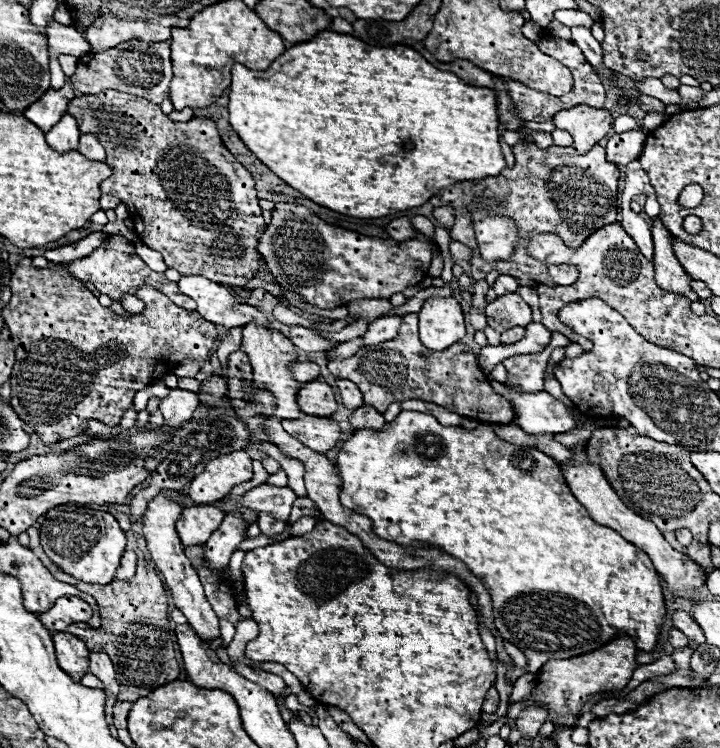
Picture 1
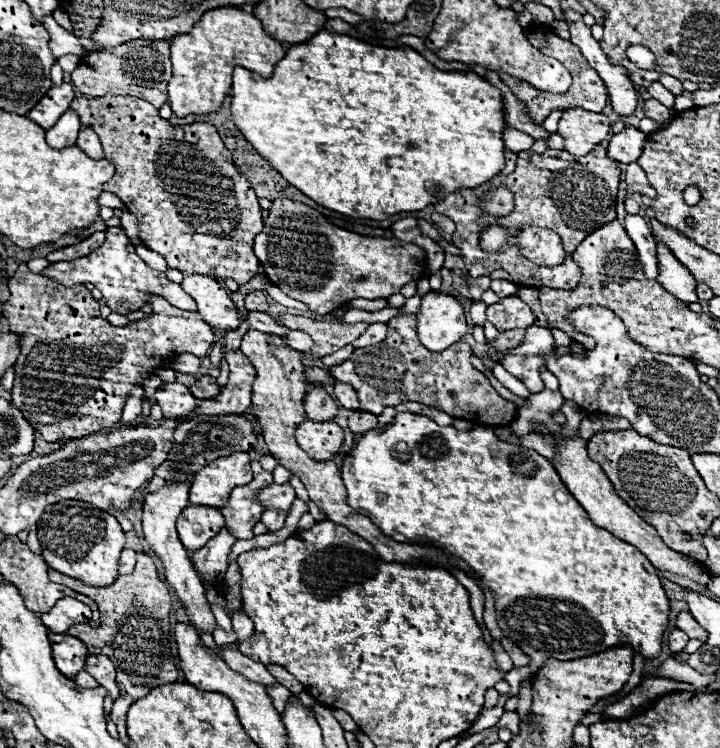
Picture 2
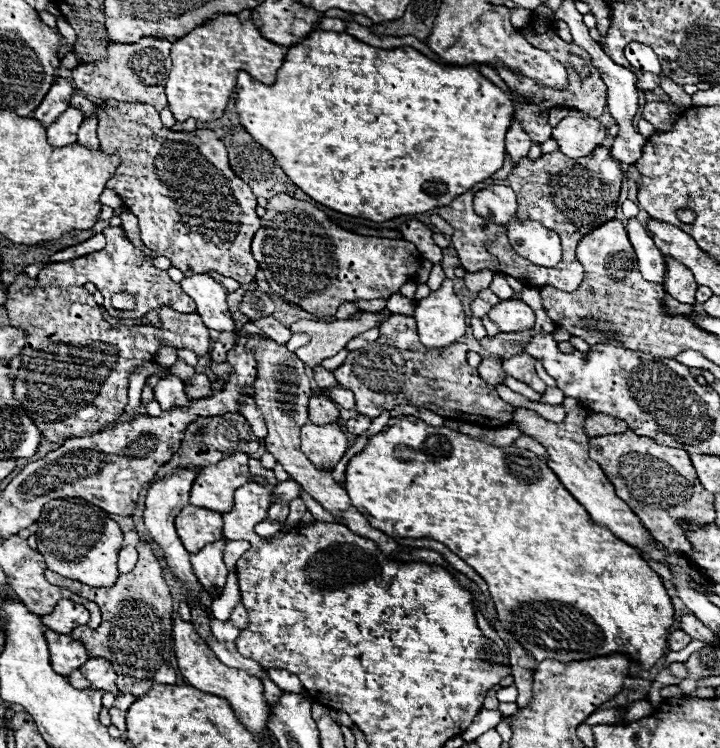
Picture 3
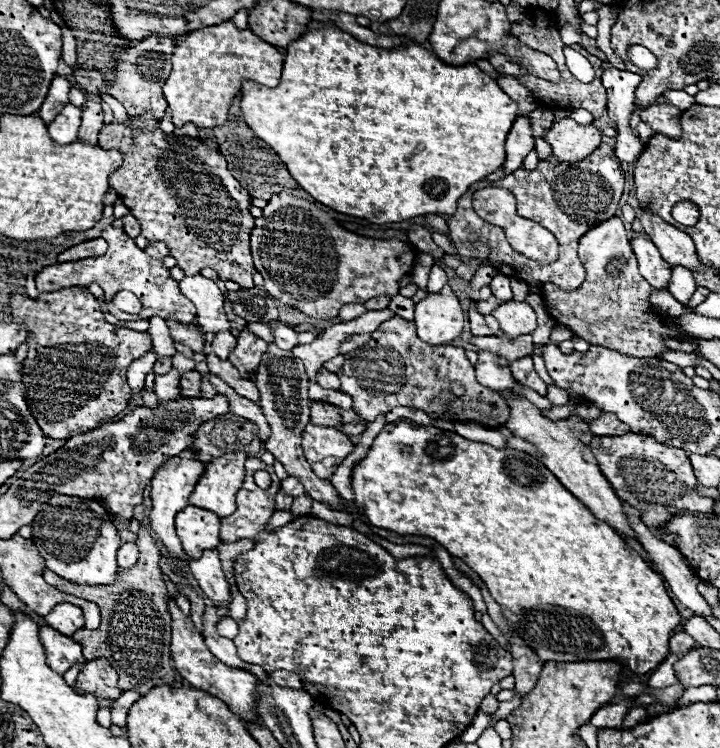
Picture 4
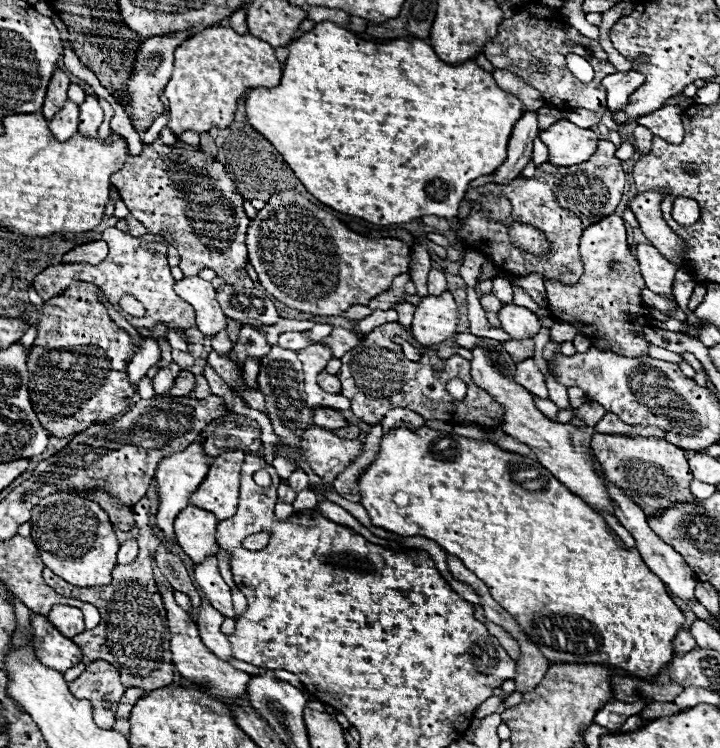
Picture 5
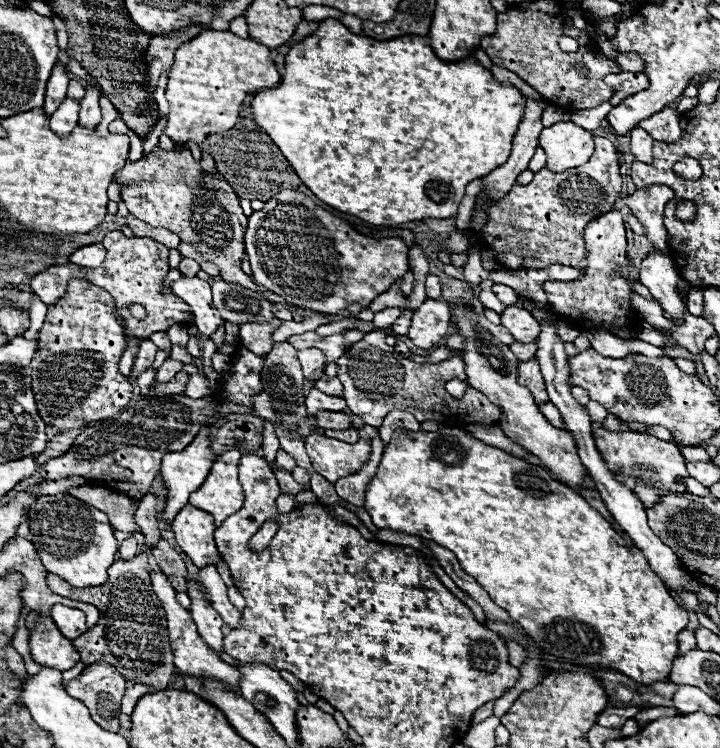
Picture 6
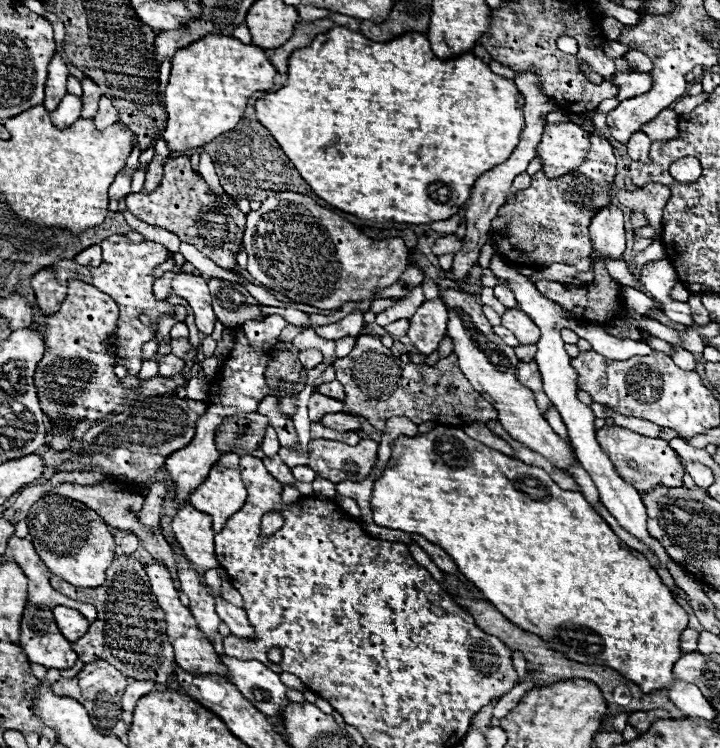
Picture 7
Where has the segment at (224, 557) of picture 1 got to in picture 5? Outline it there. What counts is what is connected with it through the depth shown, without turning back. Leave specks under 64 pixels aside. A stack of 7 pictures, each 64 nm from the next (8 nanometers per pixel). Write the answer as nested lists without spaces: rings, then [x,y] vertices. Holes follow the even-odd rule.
[[[206,558],[202,564],[194,566],[194,576],[198,586],[204,590],[206,598],[210,604],[224,616],[224,618],[234,618],[234,608],[230,600],[230,588],[222,580],[218,572],[218,560],[216,558]]]

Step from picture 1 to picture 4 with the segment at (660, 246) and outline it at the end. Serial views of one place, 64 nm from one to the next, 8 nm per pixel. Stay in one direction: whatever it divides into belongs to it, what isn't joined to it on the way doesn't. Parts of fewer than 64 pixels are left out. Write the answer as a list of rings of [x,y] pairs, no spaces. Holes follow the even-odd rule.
[[[674,266],[668,290],[680,304],[688,304],[688,300],[692,298],[694,290],[696,290],[696,282],[694,282],[692,272],[682,266]]]

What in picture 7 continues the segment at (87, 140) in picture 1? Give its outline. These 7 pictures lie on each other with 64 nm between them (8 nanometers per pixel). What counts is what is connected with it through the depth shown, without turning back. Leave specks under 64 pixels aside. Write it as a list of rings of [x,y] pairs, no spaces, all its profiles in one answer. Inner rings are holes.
[[[82,76],[80,82],[82,82],[82,90],[84,90],[84,94],[82,94],[82,102],[84,102],[82,118],[92,120],[96,110],[98,110],[98,98],[102,96],[102,90],[90,80],[90,76]]]

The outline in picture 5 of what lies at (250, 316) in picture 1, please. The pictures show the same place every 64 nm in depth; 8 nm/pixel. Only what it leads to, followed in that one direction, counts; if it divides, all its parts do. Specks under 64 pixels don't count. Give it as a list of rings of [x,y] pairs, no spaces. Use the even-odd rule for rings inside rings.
[[[192,276],[182,278],[174,284],[174,292],[194,306],[196,310],[196,326],[202,334],[214,336],[216,332],[226,328],[226,316],[222,314],[218,302],[216,302],[216,290],[210,282]],[[286,332],[280,336],[280,346],[286,346],[290,350],[302,350],[310,346],[312,342],[302,334],[302,332]]]

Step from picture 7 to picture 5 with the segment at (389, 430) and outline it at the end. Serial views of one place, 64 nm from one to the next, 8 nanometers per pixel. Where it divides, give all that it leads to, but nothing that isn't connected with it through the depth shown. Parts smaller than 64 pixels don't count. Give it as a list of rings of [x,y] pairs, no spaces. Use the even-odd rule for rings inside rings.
[[[394,408],[390,410],[384,418],[382,418],[382,430],[384,434],[392,428],[398,428],[398,426],[406,426],[410,424],[410,428],[420,428],[424,426],[424,418],[418,416],[416,412],[408,410],[408,408]]]

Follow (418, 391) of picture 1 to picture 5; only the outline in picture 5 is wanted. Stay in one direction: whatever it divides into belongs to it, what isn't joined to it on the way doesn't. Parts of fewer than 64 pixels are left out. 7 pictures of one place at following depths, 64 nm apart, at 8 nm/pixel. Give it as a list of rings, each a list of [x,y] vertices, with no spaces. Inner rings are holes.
[[[390,322],[374,328],[364,340],[352,348],[348,354],[340,358],[342,368],[338,378],[342,380],[342,396],[350,400],[350,410],[364,420],[366,424],[380,424],[392,408],[408,408],[420,414],[424,420],[444,420],[448,424],[468,424],[476,422],[482,426],[500,426],[504,412],[498,402],[494,402],[484,390],[478,390],[470,378],[470,362],[462,356],[452,356],[448,360],[440,360],[436,350],[422,348],[422,360],[412,362],[404,358],[404,352],[398,344],[392,342],[392,336],[410,338],[410,330],[400,328],[398,322]],[[452,378],[460,378],[468,386],[468,394],[464,400],[454,400],[446,392],[446,382]]]

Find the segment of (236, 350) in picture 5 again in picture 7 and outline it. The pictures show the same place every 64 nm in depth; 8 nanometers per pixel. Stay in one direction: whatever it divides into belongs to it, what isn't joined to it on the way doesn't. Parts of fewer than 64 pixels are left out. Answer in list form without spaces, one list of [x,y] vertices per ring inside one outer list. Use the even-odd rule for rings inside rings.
[[[274,314],[274,316],[266,316],[262,322],[244,322],[242,330],[246,332],[246,336],[250,338],[250,346],[254,346],[254,350],[272,350],[274,344],[278,344],[278,336],[280,332],[288,326],[288,322]]]

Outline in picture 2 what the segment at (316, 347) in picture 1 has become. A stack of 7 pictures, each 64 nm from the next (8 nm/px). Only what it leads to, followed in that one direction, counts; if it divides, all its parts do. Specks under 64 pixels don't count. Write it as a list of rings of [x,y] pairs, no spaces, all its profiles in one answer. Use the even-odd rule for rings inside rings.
[[[292,330],[288,336],[286,336],[286,344],[292,348],[292,350],[310,350],[310,344],[312,344],[312,338],[306,334],[306,332],[298,332],[298,330]]]

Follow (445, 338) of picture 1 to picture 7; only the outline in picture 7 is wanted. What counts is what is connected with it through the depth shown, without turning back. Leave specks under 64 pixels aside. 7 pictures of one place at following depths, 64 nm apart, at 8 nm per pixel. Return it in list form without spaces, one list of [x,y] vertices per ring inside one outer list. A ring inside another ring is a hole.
[[[438,298],[424,300],[416,314],[410,318],[410,330],[406,336],[424,356],[430,356],[432,352],[438,350],[440,340],[446,336],[446,322],[448,322],[446,306]]]

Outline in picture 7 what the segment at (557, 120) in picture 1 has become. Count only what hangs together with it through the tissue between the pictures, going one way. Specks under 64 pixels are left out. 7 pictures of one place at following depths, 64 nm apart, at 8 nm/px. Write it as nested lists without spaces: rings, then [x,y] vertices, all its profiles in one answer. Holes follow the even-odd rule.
[[[560,122],[560,124],[546,124],[544,126],[544,136],[542,142],[538,144],[536,152],[538,158],[542,160],[542,172],[548,178],[560,178],[562,174],[570,174],[570,170],[576,170],[578,164],[584,162],[586,150],[590,148],[590,134],[584,132],[580,126],[572,122]]]

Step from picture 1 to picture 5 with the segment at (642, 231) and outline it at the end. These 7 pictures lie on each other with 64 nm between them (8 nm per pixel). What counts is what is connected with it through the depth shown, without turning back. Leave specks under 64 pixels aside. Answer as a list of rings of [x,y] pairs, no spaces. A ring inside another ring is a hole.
[[[640,244],[636,250],[638,262],[640,262],[640,272],[646,282],[646,288],[650,288],[654,294],[660,294],[664,298],[672,298],[672,284],[678,266],[670,264],[654,246]]]

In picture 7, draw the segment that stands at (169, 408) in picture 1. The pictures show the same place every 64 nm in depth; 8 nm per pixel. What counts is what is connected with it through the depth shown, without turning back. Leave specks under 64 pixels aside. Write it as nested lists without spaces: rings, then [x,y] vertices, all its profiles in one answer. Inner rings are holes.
[[[166,354],[166,356],[158,362],[158,366],[160,366],[160,376],[168,378],[170,374],[176,374],[176,372],[180,372],[180,370],[184,368],[184,360],[178,358],[178,356],[174,356],[174,354]]]

